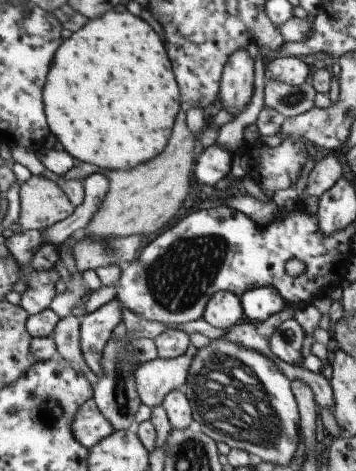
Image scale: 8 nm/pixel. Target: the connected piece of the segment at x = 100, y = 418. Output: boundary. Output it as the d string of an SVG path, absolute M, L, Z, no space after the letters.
M92 398L87 399L73 417L73 437L90 449L114 432L109 419L97 410Z

